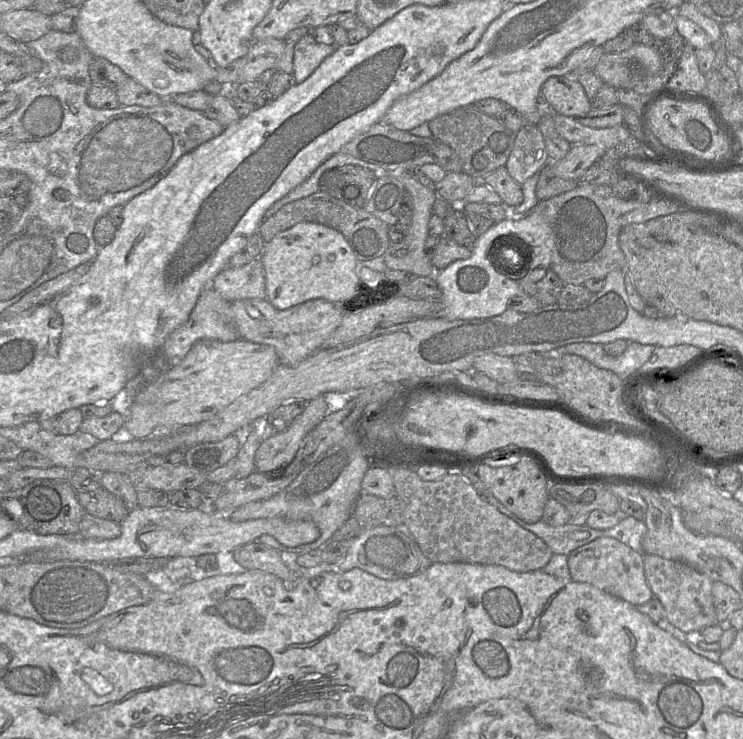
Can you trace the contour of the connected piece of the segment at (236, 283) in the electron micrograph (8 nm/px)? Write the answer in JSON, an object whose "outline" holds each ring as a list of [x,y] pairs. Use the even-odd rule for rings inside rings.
{"outline":[[[260,258],[238,268],[226,267],[213,279],[212,287],[227,301],[265,299],[265,277]]]}

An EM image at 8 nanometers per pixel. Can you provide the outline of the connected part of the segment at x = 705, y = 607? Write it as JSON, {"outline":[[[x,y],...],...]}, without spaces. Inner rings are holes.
{"outline":[[[653,554],[643,556],[644,574],[653,597],[663,605],[665,617],[680,636],[718,624],[712,596],[713,581],[692,567]]]}

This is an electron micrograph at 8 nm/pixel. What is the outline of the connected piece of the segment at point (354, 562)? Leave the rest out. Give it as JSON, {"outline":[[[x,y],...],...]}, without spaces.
{"outline":[[[406,525],[378,526],[361,533],[352,540],[351,546],[343,559],[335,563],[340,572],[359,568],[384,580],[397,580],[419,574],[432,562],[421,552]]]}

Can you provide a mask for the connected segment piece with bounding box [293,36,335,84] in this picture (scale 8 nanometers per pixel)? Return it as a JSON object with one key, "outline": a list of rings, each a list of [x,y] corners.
{"outline":[[[305,36],[295,46],[293,75],[297,84],[304,82],[335,50],[333,45],[308,44]]]}

